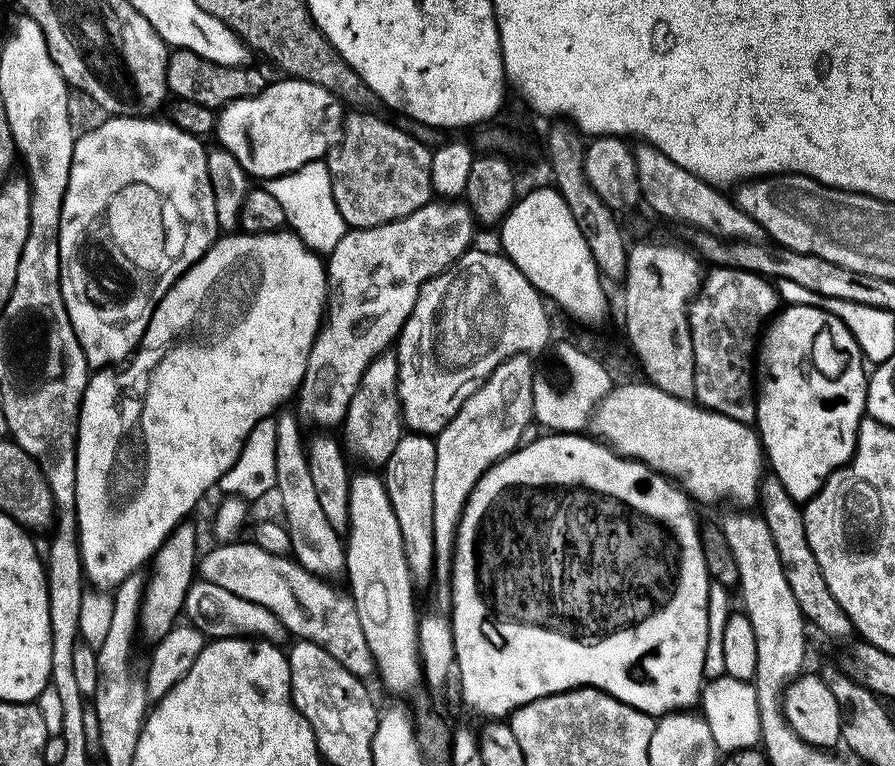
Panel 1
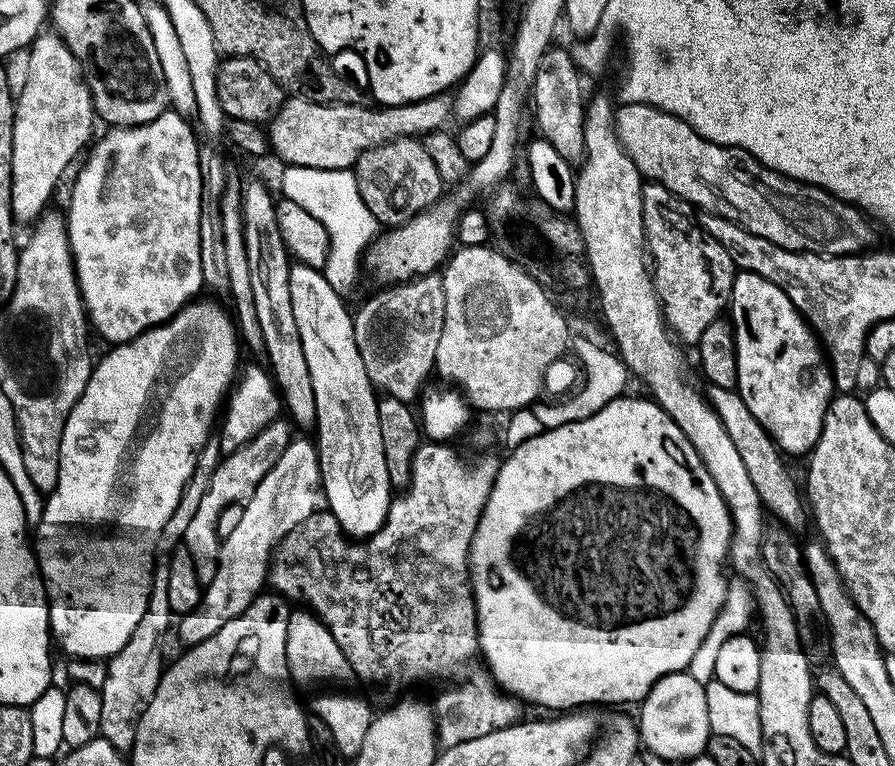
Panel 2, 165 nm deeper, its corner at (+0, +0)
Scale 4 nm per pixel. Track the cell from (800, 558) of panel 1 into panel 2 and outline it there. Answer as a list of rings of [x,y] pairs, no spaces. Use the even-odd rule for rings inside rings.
[[[705,383],[703,387],[704,388],[702,388],[702,395],[704,399],[707,400],[710,407],[712,407],[712,409],[714,410],[714,414],[718,414],[718,418],[722,422],[722,426],[726,426],[726,434],[730,434],[730,439],[733,440],[734,446],[738,450],[738,454],[742,457],[742,463],[746,466],[746,474],[750,474],[750,482],[754,482],[754,490],[758,490],[758,498],[760,499],[761,505],[763,505],[763,507],[766,509],[767,515],[771,517],[773,521],[783,524],[785,528],[789,530],[796,530],[796,527],[798,527],[799,524],[802,523],[804,520],[804,512],[800,506],[800,500],[802,504],[802,496],[801,493],[800,496],[798,493],[796,493],[796,488],[787,470],[784,469],[783,464],[780,462],[780,459],[782,459],[782,453],[780,449],[776,447],[775,442],[772,441],[772,437],[769,436],[767,430],[765,430],[765,428],[760,425],[760,423],[758,422],[758,418],[754,418],[754,414],[750,414],[750,410],[748,409],[748,407],[746,407],[746,402],[742,402],[742,398],[740,397],[739,392],[737,392],[735,388],[723,388],[722,386],[714,386],[713,384],[709,383]]]

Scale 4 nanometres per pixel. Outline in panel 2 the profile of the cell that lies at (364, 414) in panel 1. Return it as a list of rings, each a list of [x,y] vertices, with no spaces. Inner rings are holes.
[[[429,274],[406,280],[402,284],[384,286],[376,291],[380,292],[374,293],[360,309],[355,309],[352,317],[354,342],[358,346],[358,355],[362,357],[362,366],[366,366],[366,378],[370,378],[377,393],[395,400],[415,401],[421,395],[428,375],[431,377],[436,367],[438,338],[442,338],[446,310],[444,281],[439,275]]]

